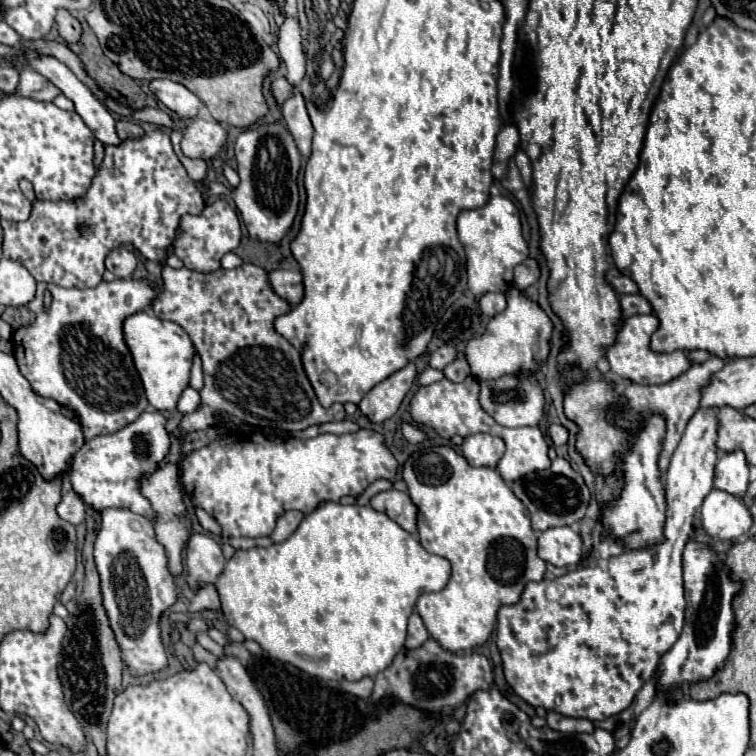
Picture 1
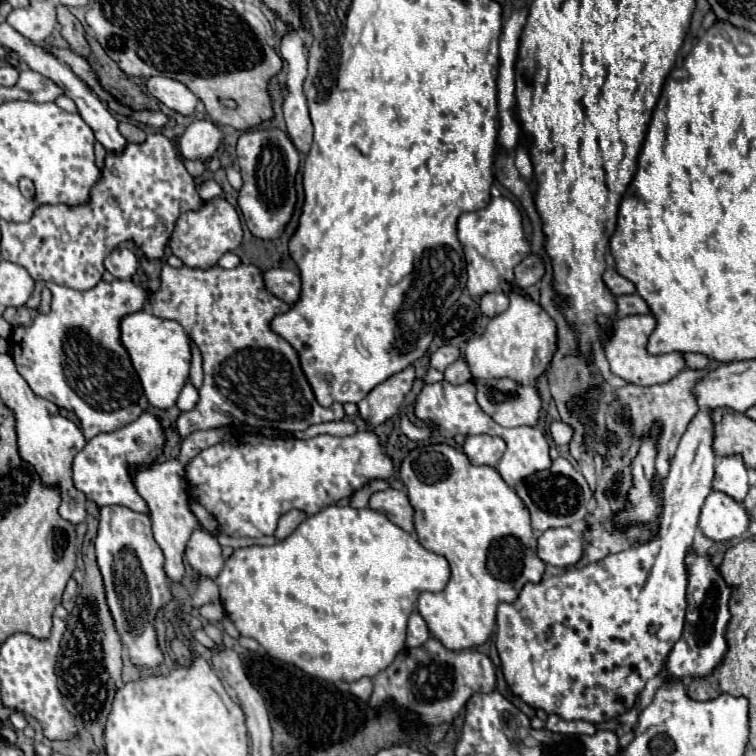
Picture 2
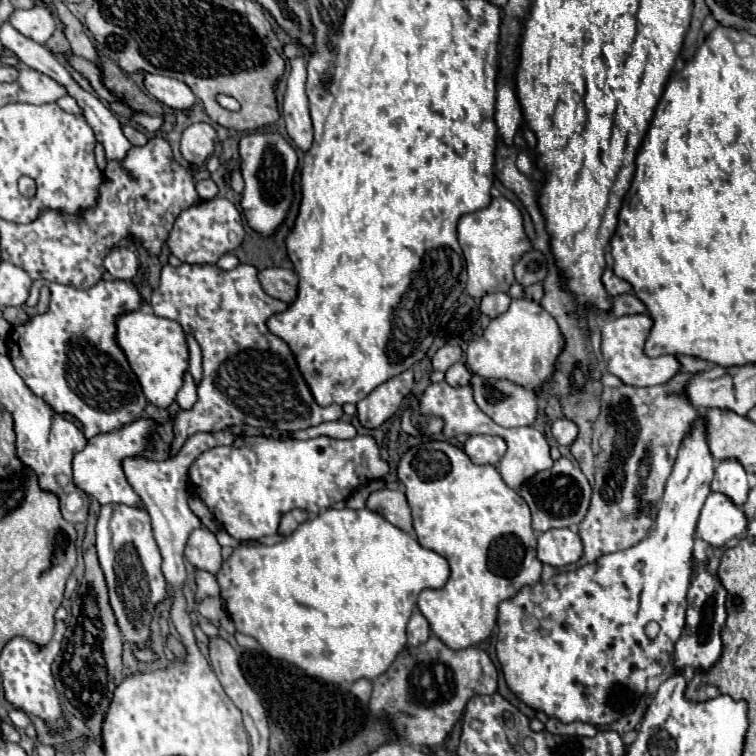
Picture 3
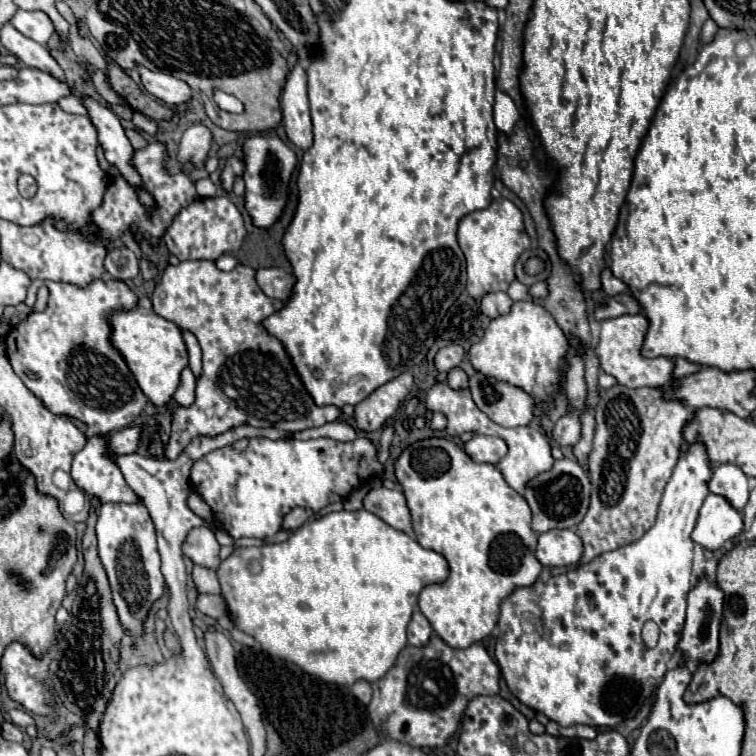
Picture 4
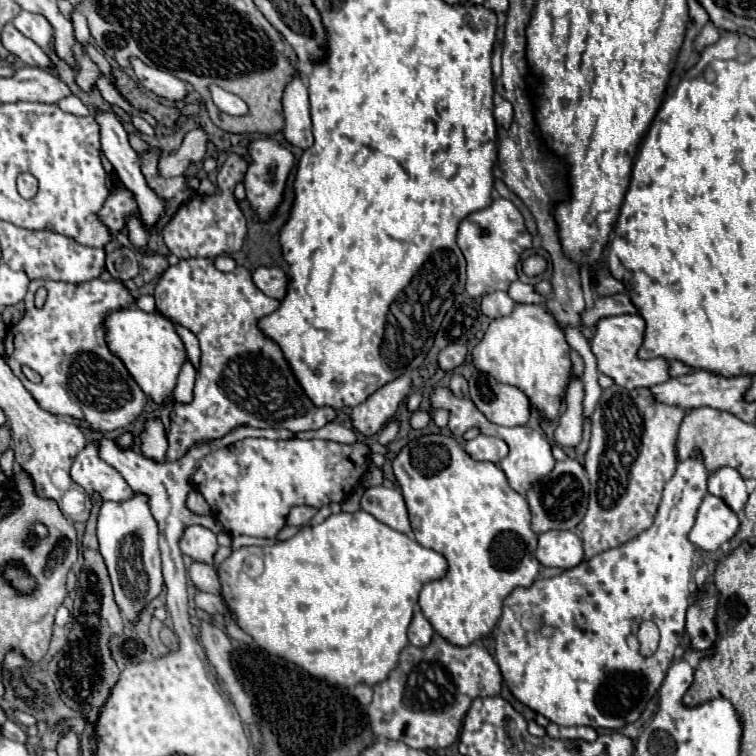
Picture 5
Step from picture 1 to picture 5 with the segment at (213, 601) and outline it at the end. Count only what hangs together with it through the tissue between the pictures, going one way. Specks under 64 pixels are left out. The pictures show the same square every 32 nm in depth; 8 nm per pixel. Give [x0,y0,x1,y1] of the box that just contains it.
[190,562,220,594]

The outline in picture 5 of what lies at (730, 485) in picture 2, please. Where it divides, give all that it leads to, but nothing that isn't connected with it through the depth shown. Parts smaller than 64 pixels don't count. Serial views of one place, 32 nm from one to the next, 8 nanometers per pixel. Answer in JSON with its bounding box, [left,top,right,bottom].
[708,466,748,512]

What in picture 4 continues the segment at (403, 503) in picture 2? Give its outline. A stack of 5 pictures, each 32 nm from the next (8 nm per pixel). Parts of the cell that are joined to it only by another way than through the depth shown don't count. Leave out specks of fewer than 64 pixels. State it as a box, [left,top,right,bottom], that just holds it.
[364,486,414,536]

